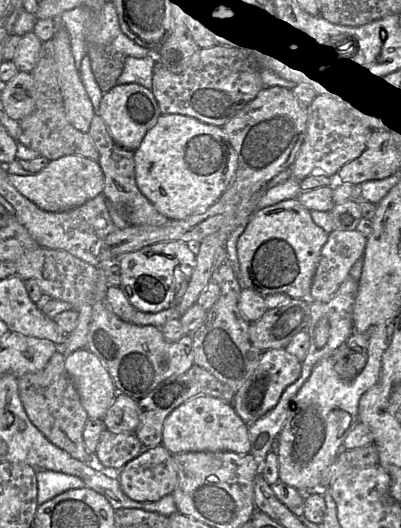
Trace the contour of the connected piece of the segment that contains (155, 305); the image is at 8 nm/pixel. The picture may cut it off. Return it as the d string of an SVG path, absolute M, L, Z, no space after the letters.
M166 241L129 252L117 260L121 269L121 288L133 307L145 313L157 313L177 307L176 295L184 294L196 266L195 245Z

